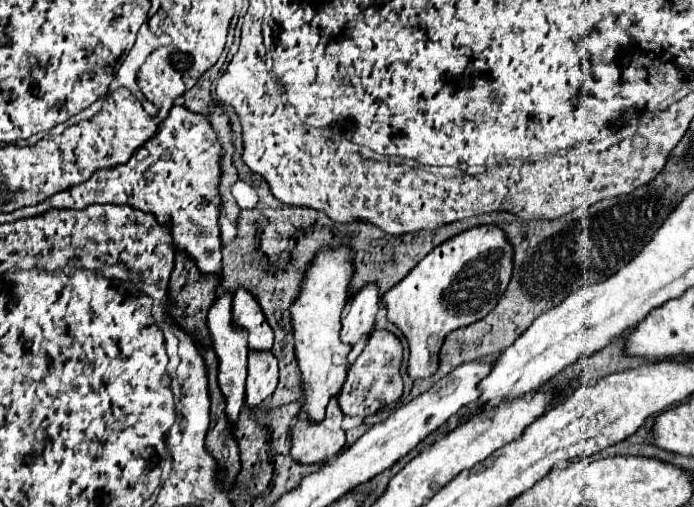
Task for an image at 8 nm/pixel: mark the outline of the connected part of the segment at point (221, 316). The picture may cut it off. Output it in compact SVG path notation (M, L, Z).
M224 292L220 300L214 302L214 306L208 312L208 330L212 338L212 348L218 356L218 386L224 392L226 398L226 420L228 424L236 424L238 412L244 404L244 382L246 382L246 364L248 364L248 350L244 348L244 332L236 332L228 324L228 316L232 316L232 296Z

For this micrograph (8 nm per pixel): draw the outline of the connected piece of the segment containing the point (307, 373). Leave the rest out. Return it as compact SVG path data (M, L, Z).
M326 248L316 254L306 270L302 290L296 302L292 302L292 326L296 338L296 358L300 366L300 386L302 386L302 410L308 422L324 420L324 410L334 398L348 372L346 356L350 352L348 344L340 344L340 314L350 300L348 284L352 278L352 250L350 248Z

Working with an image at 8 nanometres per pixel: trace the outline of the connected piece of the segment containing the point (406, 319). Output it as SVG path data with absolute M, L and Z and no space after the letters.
M478 226L468 232L462 232L460 236L454 236L452 240L436 246L412 272L406 276L396 288L384 294L384 306L388 310L388 320L400 328L400 332L408 340L408 376L412 380L430 378L440 364L440 348L448 332L464 328L468 324L474 324L476 320L484 318L500 300L500 294L504 294L508 280L512 276L512 246L508 240L504 240L504 234L500 228L490 226Z

